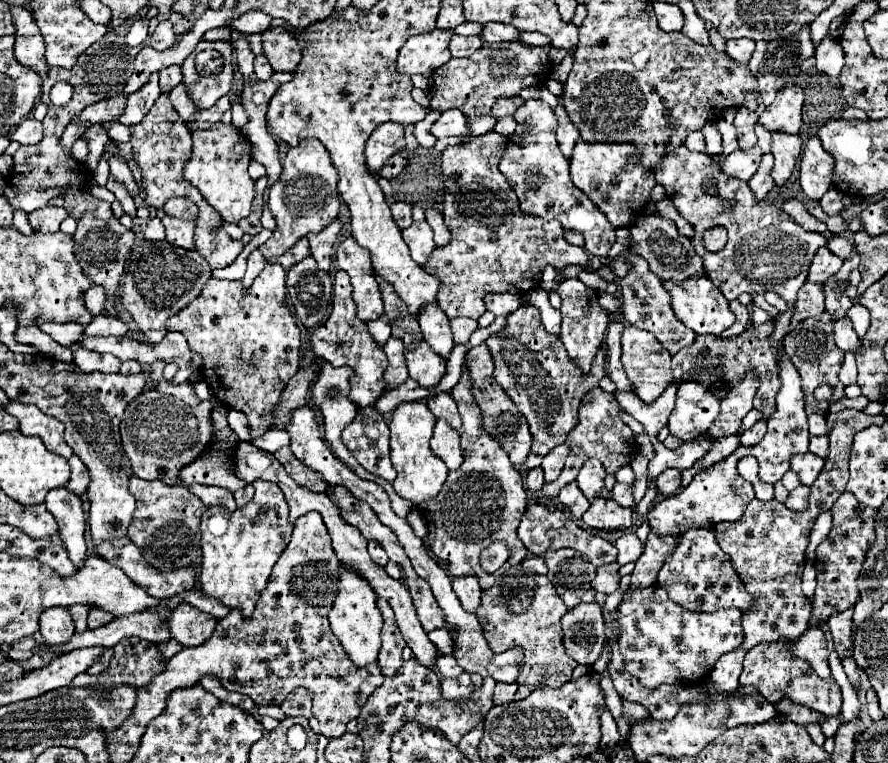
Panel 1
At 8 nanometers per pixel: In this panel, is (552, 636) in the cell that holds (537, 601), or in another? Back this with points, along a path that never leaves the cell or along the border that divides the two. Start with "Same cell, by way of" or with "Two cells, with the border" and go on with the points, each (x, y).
Same cell, by way of (535, 633)

